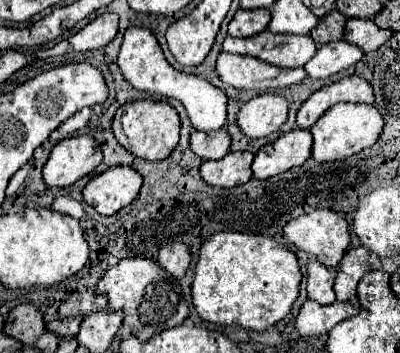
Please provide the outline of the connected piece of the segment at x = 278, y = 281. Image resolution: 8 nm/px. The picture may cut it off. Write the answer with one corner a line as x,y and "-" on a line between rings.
216,232
200,246
200,256
196,264
196,276
192,282
192,302
200,318
208,322
216,322
222,326
238,324
248,330
266,330
268,326
282,320
294,300
298,298
300,290
300,268
296,254
276,242
274,238
268,238
264,234
244,234
244,232

